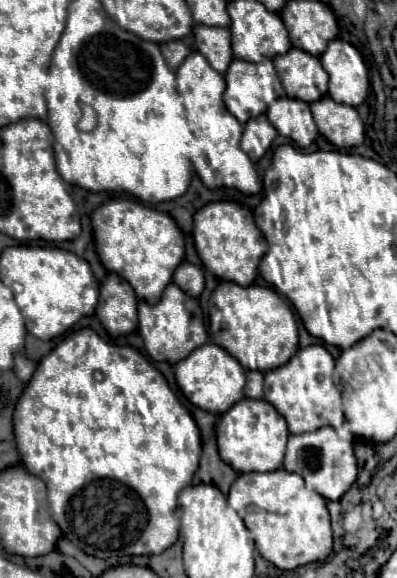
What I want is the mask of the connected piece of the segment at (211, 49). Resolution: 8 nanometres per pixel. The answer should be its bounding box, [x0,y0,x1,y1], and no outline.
[194,26,232,74]

